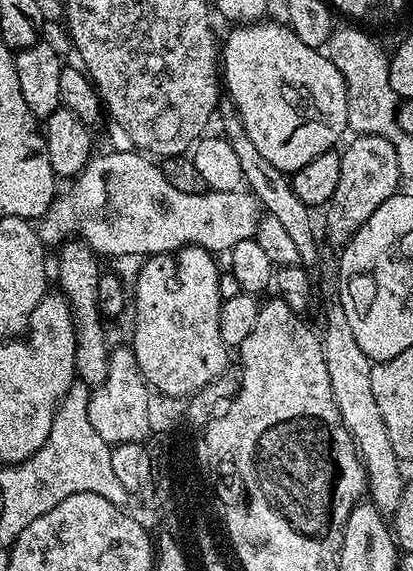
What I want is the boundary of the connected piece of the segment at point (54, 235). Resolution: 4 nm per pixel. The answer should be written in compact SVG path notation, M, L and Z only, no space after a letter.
M128 149L90 157L84 170L76 175L72 183L74 186L66 194L65 191L58 193L49 211L36 223L37 234L46 247L57 248L70 240L80 239L96 255L110 254L109 258L114 260L128 253L144 256L172 254L182 246L198 246L210 252L228 252L235 244L239 244L239 240L256 235L258 222L263 217L263 207L248 189L231 192L209 190L203 194L179 192L179 188L171 188L160 165L152 157L136 149Z

